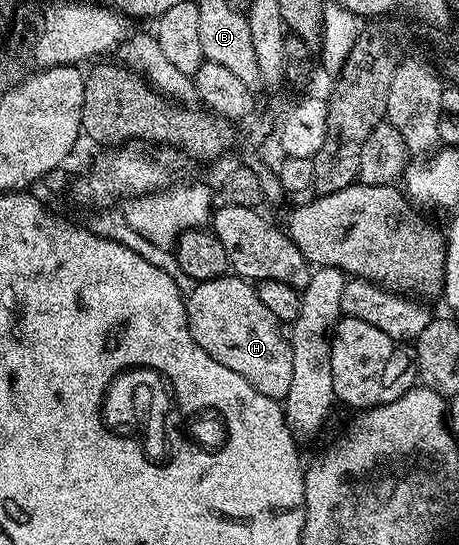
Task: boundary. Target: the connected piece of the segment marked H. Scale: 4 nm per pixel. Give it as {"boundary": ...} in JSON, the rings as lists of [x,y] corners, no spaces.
{"boundary":[[[229,273],[197,282],[194,291],[186,297],[184,308],[194,341],[218,365],[226,365],[226,369],[238,373],[242,381],[250,381],[258,393],[271,399],[282,401],[290,393],[290,381],[294,378],[292,344],[280,319],[262,305],[249,280]]]}

